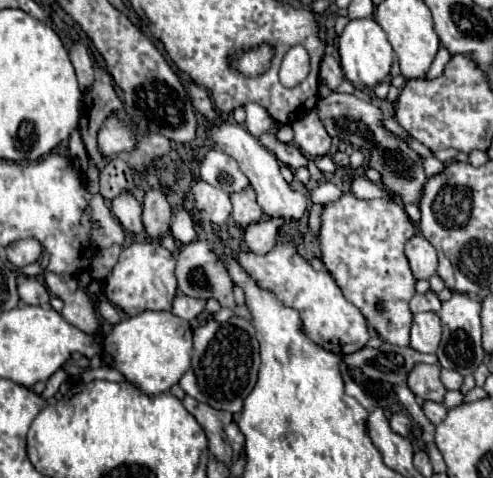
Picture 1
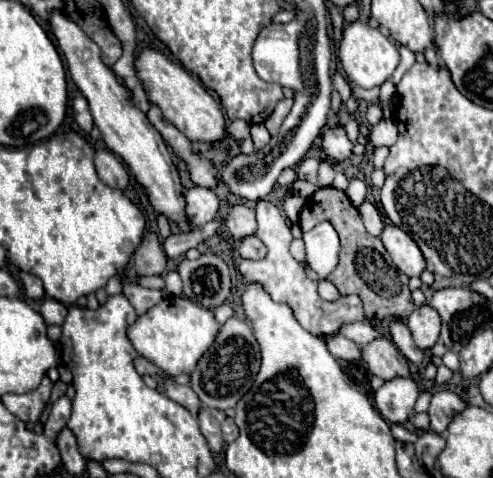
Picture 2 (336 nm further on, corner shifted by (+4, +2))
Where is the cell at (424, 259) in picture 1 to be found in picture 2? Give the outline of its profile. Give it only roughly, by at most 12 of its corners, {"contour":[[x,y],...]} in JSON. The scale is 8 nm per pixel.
{"contour":[[386,226],[380,240],[406,276],[420,276],[424,256],[398,226]]}

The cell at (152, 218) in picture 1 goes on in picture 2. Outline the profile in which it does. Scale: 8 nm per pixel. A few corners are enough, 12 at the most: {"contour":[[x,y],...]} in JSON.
{"contour":[[154,232],[134,254],[138,276],[166,270],[166,254]]}

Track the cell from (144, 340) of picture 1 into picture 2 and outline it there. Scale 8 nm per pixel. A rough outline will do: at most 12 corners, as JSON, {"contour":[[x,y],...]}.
{"contour":[[166,296],[128,328],[166,374],[194,372],[218,336],[212,310]]}

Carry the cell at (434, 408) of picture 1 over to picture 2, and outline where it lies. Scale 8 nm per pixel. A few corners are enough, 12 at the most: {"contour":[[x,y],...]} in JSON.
{"contour":[[450,390],[432,396],[430,428],[446,434],[468,404]]}

